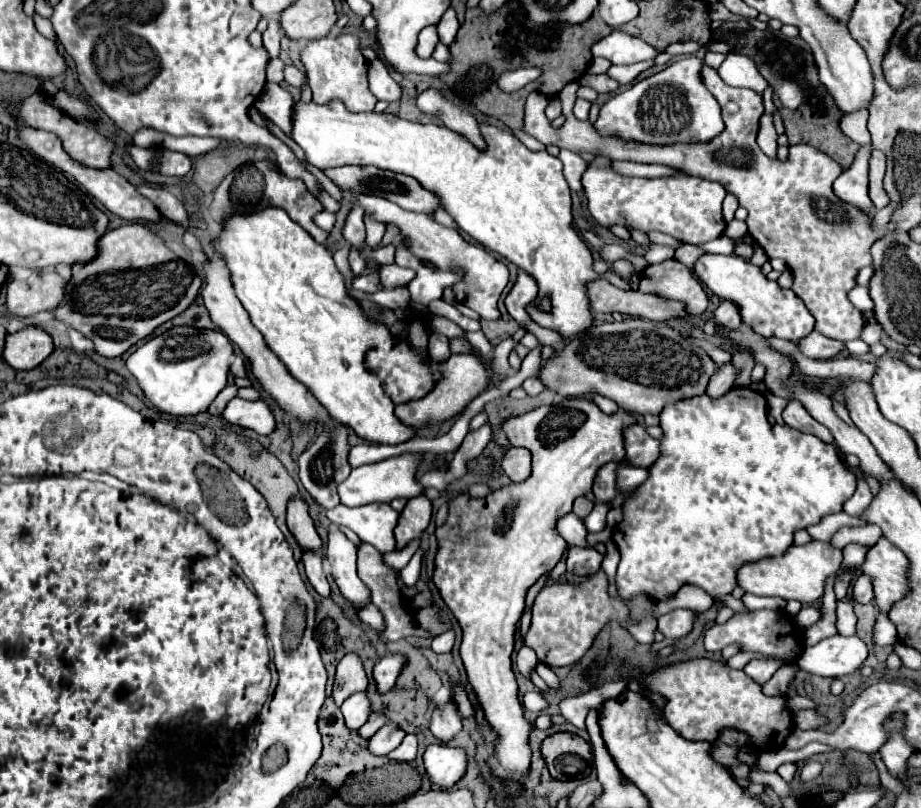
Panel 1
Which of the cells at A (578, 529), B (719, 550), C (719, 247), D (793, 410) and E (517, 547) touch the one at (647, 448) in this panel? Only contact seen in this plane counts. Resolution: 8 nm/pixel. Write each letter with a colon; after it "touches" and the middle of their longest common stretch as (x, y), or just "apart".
A: apart
B: touches (657, 456)
C: apart
D: apart
E: touches (623, 438)

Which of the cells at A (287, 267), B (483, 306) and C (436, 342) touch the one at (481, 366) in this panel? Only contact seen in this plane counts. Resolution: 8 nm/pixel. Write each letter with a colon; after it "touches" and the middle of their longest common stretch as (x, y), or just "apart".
A: touches (400, 420)
B: apart
C: touches (445, 360)

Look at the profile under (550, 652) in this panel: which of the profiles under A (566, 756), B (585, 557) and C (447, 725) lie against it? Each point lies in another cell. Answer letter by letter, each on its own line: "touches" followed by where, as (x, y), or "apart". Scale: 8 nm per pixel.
A: apart
B: touches (594, 573)
C: apart

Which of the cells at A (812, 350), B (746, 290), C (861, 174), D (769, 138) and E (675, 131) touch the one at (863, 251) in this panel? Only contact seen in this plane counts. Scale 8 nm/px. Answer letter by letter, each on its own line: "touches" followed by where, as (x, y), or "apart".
A: touches (827, 336)
B: touches (805, 306)
C: touches (845, 200)
D: touches (758, 143)
E: touches (681, 142)

